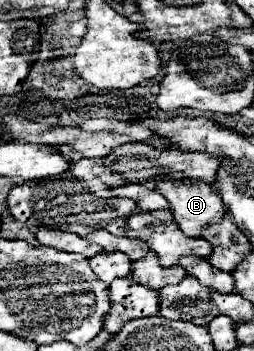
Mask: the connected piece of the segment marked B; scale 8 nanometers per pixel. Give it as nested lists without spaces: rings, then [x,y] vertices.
[[[159,180],[157,182],[157,190],[169,200],[171,204],[171,212],[175,216],[175,222],[179,224],[179,228],[187,234],[187,236],[201,236],[203,228],[209,224],[215,224],[215,220],[221,220],[221,216],[227,214],[227,208],[219,196],[219,192],[215,192],[209,184],[199,182],[193,184],[189,180]]]

